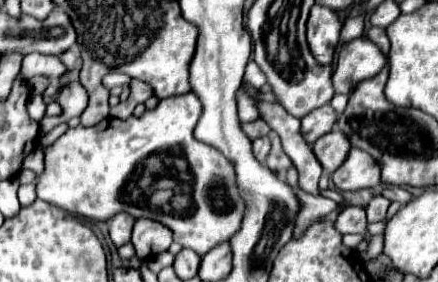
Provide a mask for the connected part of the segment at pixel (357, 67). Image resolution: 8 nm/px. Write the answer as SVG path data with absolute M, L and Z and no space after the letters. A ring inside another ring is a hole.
M355 38L339 50L339 62L333 72L333 86L349 96L357 82L377 76L387 64L387 56L367 38Z

